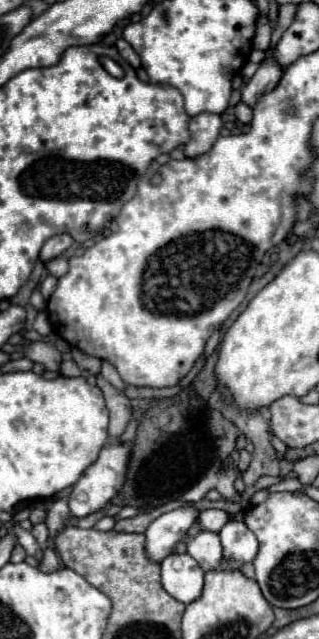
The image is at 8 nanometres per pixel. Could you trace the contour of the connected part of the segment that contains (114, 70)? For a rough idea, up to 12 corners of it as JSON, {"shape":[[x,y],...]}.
{"shape":[[101,56],[103,66],[111,76],[121,78],[123,68],[115,60]]}

